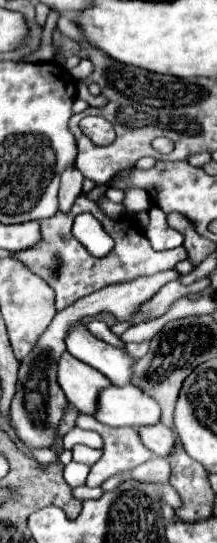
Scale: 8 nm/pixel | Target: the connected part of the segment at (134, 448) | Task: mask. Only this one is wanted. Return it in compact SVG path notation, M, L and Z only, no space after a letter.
M79 414L76 425L82 429L96 430L104 440L104 456L90 468L86 482L88 486L100 486L110 476L130 472L138 464L152 458L152 452L142 444L138 430L134 428L112 428L86 414Z

